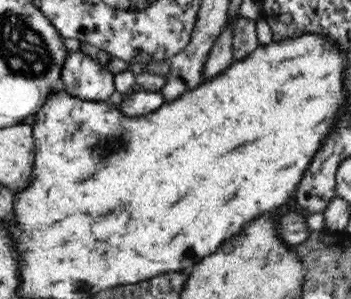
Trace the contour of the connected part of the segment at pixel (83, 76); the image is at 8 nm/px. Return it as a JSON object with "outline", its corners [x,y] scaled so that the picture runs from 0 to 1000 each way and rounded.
{"outline":[[[231,167],[197,171],[174,224],[171,271],[179,301],[231,334],[308,341],[328,304],[325,247]]]}

